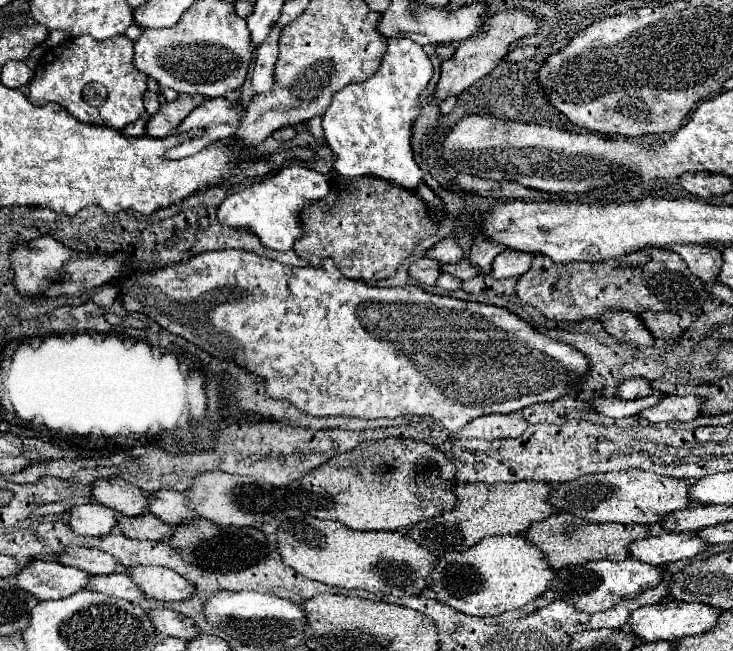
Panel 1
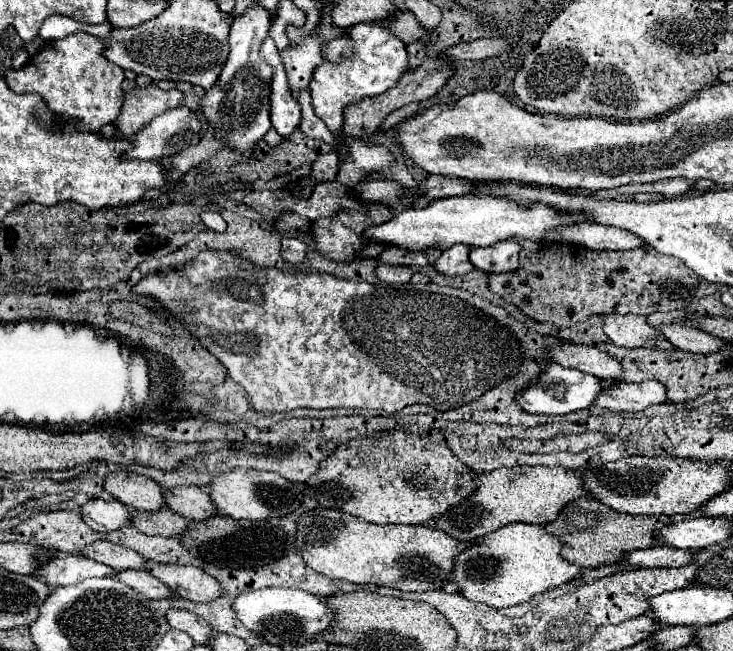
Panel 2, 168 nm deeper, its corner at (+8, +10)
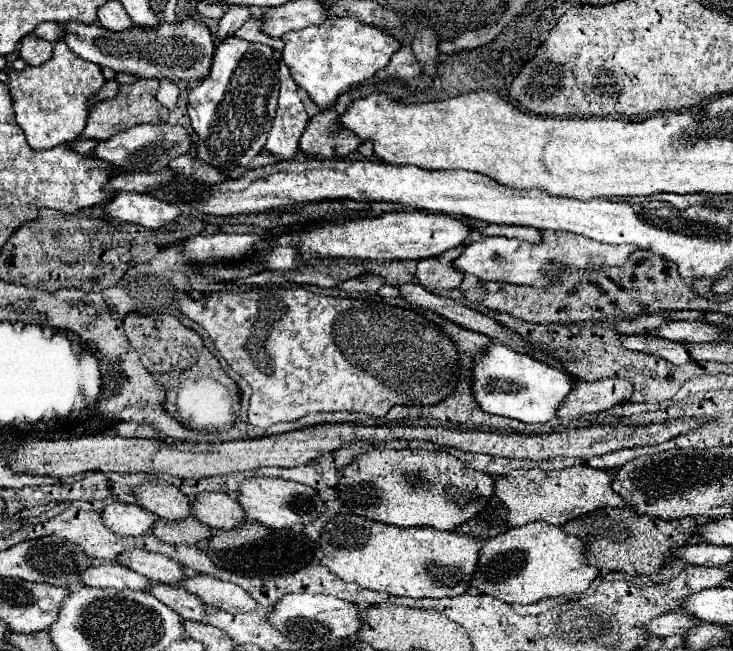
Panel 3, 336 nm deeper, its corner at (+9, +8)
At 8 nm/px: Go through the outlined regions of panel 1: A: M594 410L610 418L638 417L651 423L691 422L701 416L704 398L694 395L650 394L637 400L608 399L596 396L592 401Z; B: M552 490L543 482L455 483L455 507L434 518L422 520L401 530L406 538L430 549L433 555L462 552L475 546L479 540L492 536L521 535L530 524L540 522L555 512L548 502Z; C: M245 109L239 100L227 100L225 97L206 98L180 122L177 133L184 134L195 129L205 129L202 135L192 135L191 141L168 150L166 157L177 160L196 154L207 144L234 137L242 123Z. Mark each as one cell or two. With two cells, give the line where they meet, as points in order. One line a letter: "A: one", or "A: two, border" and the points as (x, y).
A: two, border (664, 395), (653, 407), (643, 410), (638, 416)
B: one
C: one

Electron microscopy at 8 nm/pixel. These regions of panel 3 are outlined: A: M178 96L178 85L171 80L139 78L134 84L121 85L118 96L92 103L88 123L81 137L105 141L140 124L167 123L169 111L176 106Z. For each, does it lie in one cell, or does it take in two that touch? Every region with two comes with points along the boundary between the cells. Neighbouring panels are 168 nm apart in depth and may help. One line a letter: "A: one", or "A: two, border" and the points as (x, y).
A: two, border (160, 81), (156, 90), (156, 97), (169, 110)

